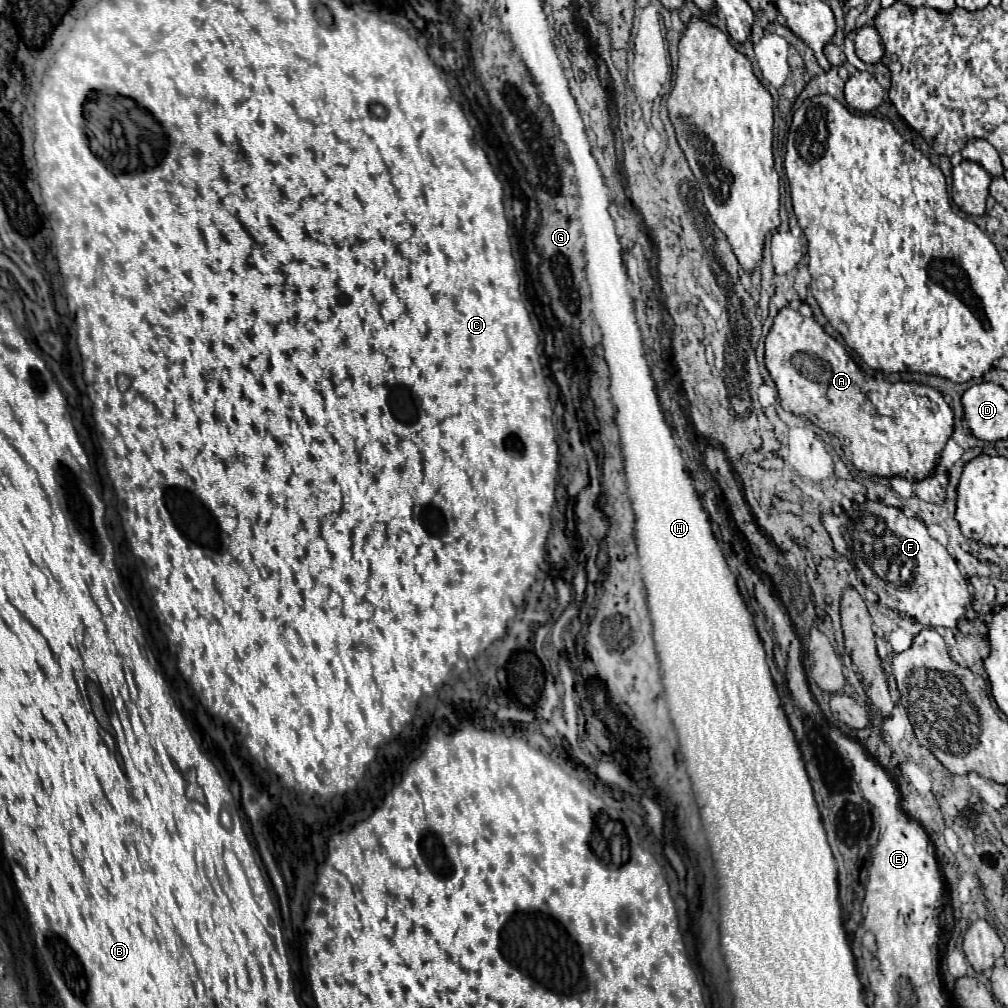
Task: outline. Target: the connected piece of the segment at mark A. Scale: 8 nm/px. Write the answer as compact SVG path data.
M785 307L775 315L771 331L765 337L765 365L777 385L781 407L835 435L847 453L845 457L863 473L879 477L903 475L911 481L925 479L939 463L945 441L953 433L953 411L937 389L923 383L891 383L875 377L869 381L839 341L829 337L813 317L803 317L795 309Z

